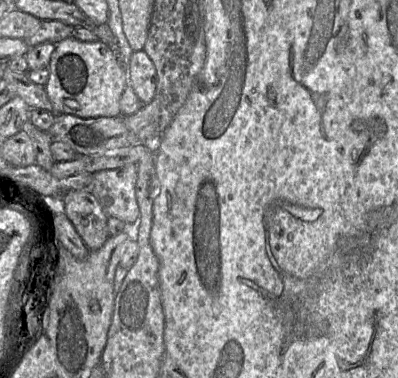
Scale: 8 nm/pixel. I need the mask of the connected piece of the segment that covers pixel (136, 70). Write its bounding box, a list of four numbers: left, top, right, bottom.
[128,50,157,105]

